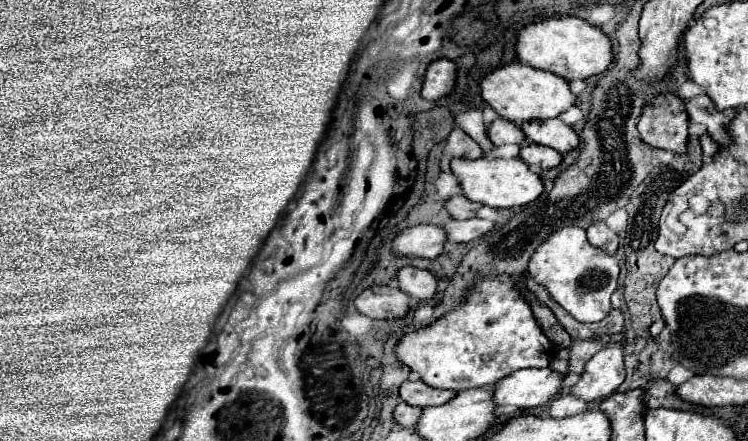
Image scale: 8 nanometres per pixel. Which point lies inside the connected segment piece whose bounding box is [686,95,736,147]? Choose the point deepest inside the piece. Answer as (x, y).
(701, 109)

